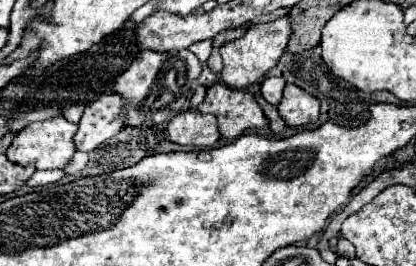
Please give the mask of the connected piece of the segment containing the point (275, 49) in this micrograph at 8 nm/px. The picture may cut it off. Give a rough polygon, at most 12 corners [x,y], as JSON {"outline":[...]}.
{"outline":[[290,20],[250,26],[220,46],[228,88],[248,88],[274,68]]}

